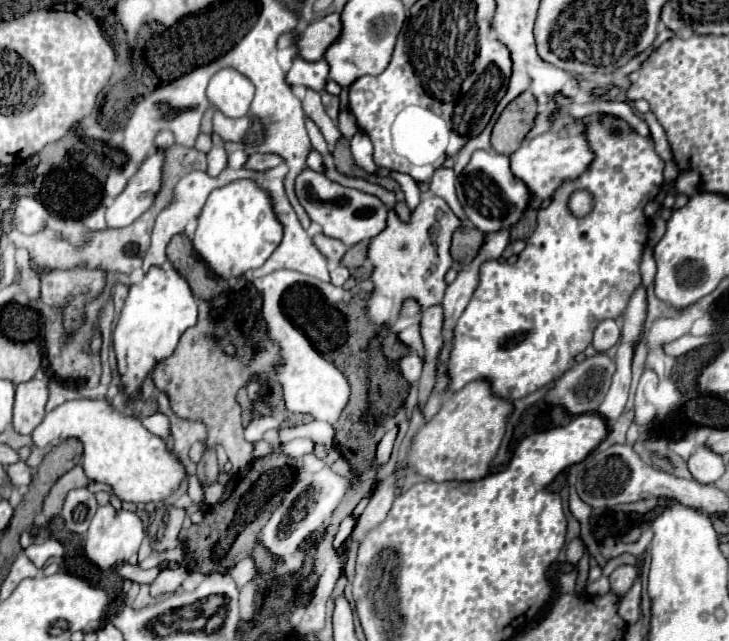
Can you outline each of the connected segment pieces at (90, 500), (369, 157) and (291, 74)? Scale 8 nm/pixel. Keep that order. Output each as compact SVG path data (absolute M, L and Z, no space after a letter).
M77 488L67 494L63 504L63 520L71 532L83 534L89 528L89 522L95 516L95 512L95 494L91 494L87 488Z
M357 132L353 138L351 138L351 150L353 150L353 158L355 162L367 170L369 174L373 174L377 170L375 162L373 162L373 148L371 148L371 140L365 132Z
M295 58L291 70L287 72L287 84L301 84L313 90L323 90L325 80L329 74L329 66L325 60L317 60L317 62L307 62L303 58Z

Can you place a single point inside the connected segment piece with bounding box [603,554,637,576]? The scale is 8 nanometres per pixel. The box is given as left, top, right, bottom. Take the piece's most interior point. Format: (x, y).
(624, 558)

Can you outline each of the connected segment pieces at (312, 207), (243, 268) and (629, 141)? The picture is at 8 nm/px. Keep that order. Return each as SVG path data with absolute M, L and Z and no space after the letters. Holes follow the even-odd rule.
M311 168L301 170L295 178L295 194L305 212L309 214L311 222L319 224L323 228L323 234L337 238L347 246L353 246L361 240L371 240L385 228L387 208L379 198L331 182L325 174L315 172Z
M235 180L219 190L213 190L207 198L199 226L193 236L193 248L201 260L221 278L241 278L247 270L255 270L279 246L283 236L281 224L275 220L267 192L263 192L253 180Z
M591 114L585 118L573 118L575 124L581 124L585 130L585 138L589 142L591 152L595 154L595 158L591 160L589 168L577 178L577 180L565 180L565 184L561 184L561 188L557 188L557 192L553 192L551 196L551 204L547 208L539 208L537 210L537 228L531 234L531 238L527 240L527 248L519 254L515 264L505 264L499 260L491 260L485 262L481 266L481 280L479 286L469 302L469 306L465 308L465 312L461 314L461 318L457 320L455 328L453 328L453 344L449 350L449 392L445 394L453 394L457 390L461 390L465 384L473 382L473 380L485 380L491 386L491 392L495 396L501 396L503 400L519 400L543 386L547 386L553 378L557 378L559 374L563 374L565 370L569 370L575 362L573 358L583 352L593 338L593 330L597 328L597 324L601 320L607 318L619 318L619 314L625 310L625 304L629 302L629 296L633 296L633 292L637 290L637 284L641 284L641 274L639 274L639 264L641 264L641 256L645 250L645 242L647 242L647 232L649 232L649 220L643 214L643 208L649 200L653 200L657 196L657 192L663 186L663 166L665 162L659 158L659 154L655 152L655 144L651 136L639 136L625 120L615 118L611 114ZM585 188L593 194L593 210L585 216L585 218L575 218L571 216L569 208L567 208L567 198L571 192Z

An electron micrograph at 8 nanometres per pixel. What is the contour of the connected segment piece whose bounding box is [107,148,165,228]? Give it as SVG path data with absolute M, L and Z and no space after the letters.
M155 150L147 156L139 170L129 178L125 190L115 198L115 202L107 208L107 226L123 228L135 222L145 210L149 210L155 202L155 196L161 188L165 164L165 150Z

